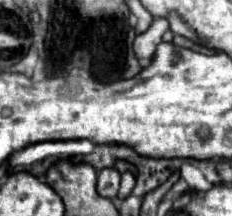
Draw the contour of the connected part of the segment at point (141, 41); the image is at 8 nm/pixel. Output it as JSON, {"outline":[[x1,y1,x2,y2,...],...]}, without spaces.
{"outline":[[156,18,156,20,152,22,152,26,148,28,148,32,136,36,136,40,134,40,134,54,136,54,136,58,138,58,138,60,148,60,148,58,152,58,154,52,156,52,156,48,158,48,158,44,162,42,162,34,164,34,166,30,168,30,166,20]]}

